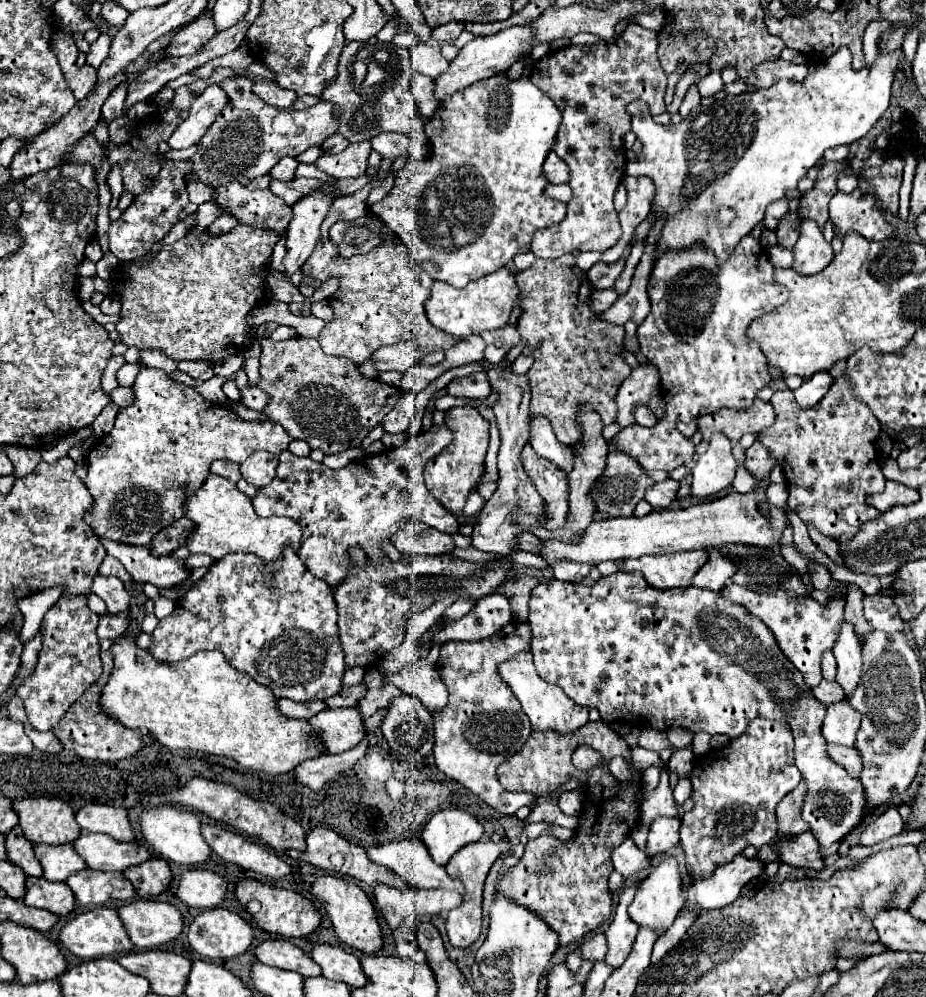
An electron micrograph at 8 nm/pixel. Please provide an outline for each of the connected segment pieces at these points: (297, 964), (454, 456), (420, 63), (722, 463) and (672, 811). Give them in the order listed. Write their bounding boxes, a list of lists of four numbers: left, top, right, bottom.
[[255,939,321,977],[425,405,489,515],[411,43,449,79],[691,433,737,497],[641,771,679,827]]

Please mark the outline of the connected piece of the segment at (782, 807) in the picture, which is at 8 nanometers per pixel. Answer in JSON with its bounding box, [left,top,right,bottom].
[777,783,807,839]

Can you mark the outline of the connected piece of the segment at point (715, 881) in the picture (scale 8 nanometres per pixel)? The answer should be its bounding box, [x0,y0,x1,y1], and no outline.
[687,855,765,909]

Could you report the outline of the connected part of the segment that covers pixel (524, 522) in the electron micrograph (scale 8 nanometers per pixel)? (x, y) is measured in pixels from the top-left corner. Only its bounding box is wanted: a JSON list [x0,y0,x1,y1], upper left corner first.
[471,369,543,553]

